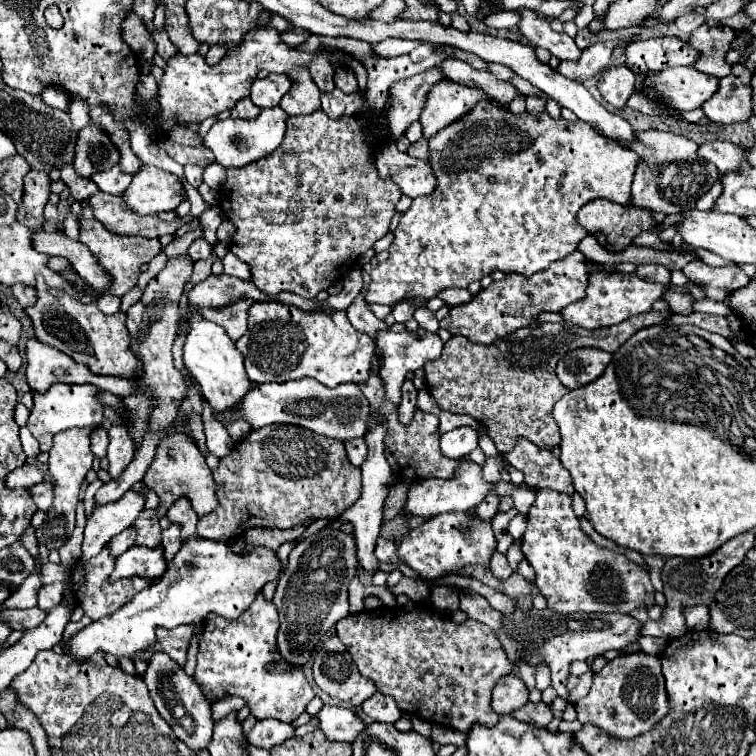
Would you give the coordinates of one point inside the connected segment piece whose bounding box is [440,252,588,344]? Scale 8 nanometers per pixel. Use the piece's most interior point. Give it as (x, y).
(516, 302)

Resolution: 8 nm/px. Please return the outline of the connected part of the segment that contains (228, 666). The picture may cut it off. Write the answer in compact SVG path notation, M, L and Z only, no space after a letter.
M264 596L256 598L256 602L236 620L226 620L218 614L208 614L202 626L198 664L194 672L194 680L202 686L206 698L212 700L222 694L240 696L248 702L250 712L258 720L296 720L316 694L302 670L292 670L292 666L288 666L280 658L276 650L276 632L278 612L272 602L264 600Z

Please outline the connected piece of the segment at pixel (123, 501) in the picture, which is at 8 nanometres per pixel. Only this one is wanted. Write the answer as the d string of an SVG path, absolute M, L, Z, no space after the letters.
M128 490L120 500L96 506L92 516L88 518L82 542L82 558L78 564L84 564L92 556L96 556L104 544L108 544L116 534L124 528L130 528L138 514L144 510L146 494L138 490Z

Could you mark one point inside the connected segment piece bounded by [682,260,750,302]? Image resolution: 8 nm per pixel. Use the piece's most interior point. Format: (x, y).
(719, 282)

